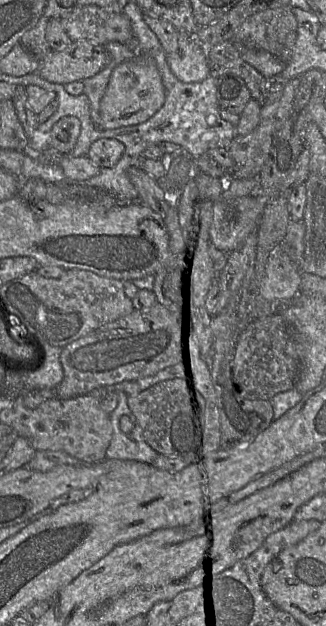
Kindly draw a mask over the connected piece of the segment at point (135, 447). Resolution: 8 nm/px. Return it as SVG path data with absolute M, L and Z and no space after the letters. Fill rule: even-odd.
M124 392L117 393L119 402L110 414L113 435L106 451L106 458L152 464L159 454L145 441L143 431L128 406L128 395ZM122 416L128 416L132 420L134 423L132 431L128 433L122 431L120 427L120 419Z

